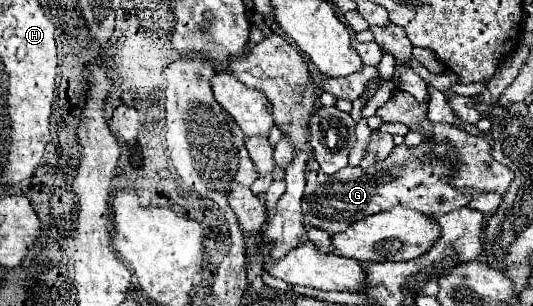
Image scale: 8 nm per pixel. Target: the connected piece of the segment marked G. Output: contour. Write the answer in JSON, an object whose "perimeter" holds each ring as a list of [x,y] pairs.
{"perimeter":[[[424,139],[420,145],[408,147],[406,143],[396,145],[392,153],[376,161],[366,171],[362,167],[346,165],[338,173],[326,175],[324,171],[308,171],[306,189],[304,189],[304,221],[310,227],[320,227],[328,235],[346,229],[352,221],[360,221],[362,217],[388,211],[396,205],[416,209],[430,219],[438,219],[448,213],[448,209],[456,209],[468,205],[472,199],[470,191],[460,191],[450,185],[450,177],[456,171],[456,153],[448,141],[440,143],[434,139]]]}

